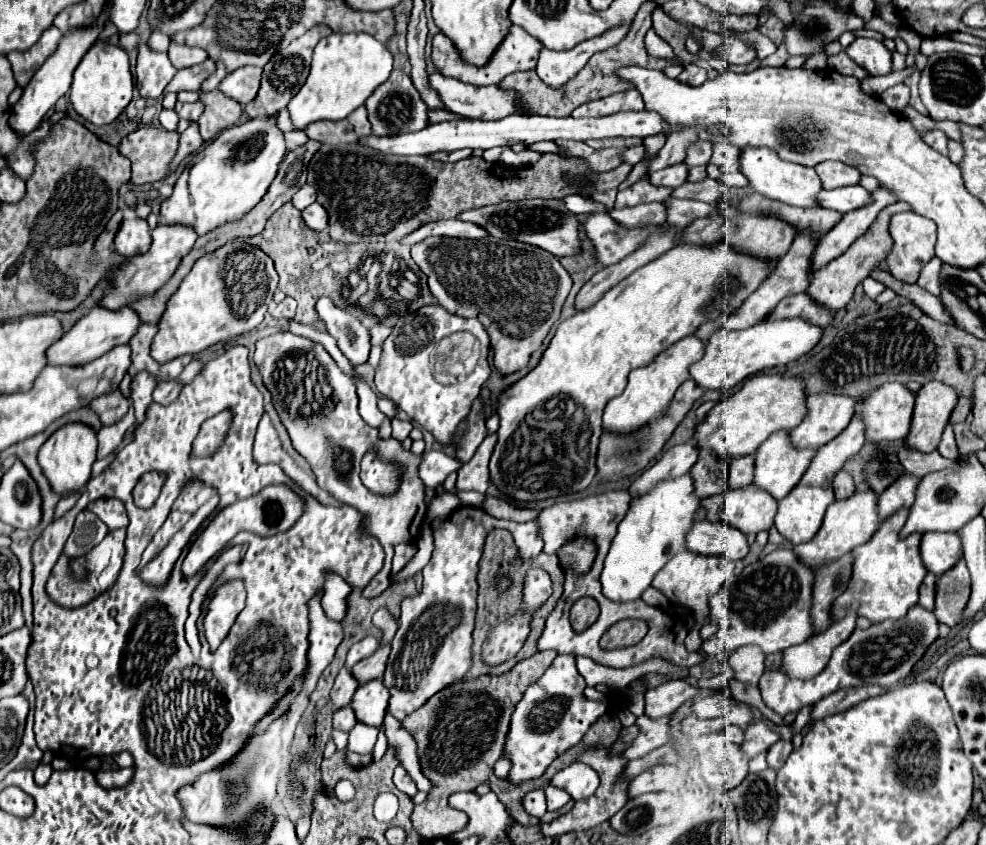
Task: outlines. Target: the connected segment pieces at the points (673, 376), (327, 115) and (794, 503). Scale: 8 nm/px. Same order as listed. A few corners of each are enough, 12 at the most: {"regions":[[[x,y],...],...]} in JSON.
{"regions":[[[696,336],[634,368],[602,426],[626,434],[656,420],[704,356]],[[330,34],[290,100],[296,128],[340,120],[388,80],[374,36]],[[854,416],[818,450],[774,526],[792,544],[808,542],[834,502],[834,474],[864,446]]]}

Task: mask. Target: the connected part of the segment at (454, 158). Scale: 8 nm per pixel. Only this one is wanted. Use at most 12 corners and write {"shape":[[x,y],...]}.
{"shape":[[456,150],[456,152],[436,152],[430,154],[430,160],[440,162],[458,162],[470,156],[472,150]]}

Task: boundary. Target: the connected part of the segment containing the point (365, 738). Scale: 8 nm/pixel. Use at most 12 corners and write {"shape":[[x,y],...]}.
{"shape":[[358,722],[348,750],[372,754],[378,728]]}

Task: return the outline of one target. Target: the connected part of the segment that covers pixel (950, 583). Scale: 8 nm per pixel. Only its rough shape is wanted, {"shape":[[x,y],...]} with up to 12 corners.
{"shape":[[960,560],[936,582],[938,620],[962,624],[970,574]]}

